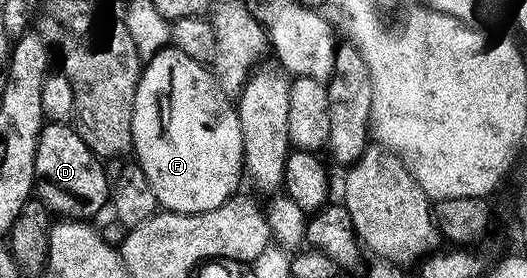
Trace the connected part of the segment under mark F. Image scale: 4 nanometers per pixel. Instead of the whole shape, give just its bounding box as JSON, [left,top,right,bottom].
[131,44,245,214]

